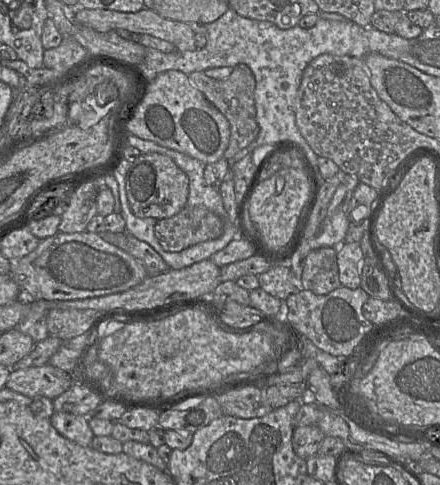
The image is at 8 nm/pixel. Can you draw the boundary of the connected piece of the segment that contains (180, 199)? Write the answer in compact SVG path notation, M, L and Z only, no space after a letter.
M157 152L141 153L131 163L126 174L125 187L129 205L139 218L160 220L172 217L186 206L189 195L186 173L169 156Z

